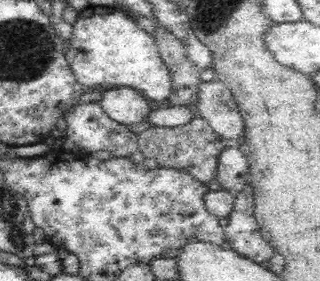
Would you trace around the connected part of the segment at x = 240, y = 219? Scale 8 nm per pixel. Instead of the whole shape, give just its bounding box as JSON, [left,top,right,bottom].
[224,181,275,264]

